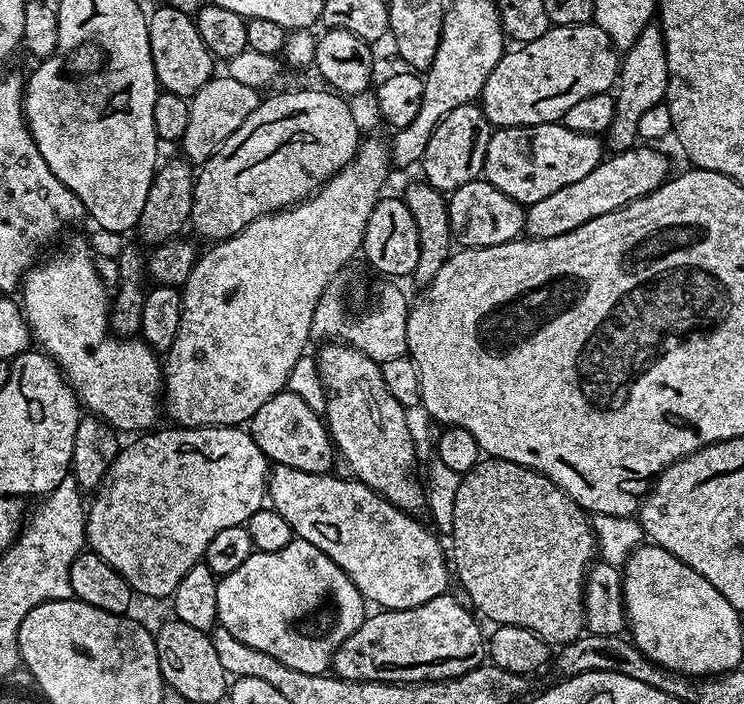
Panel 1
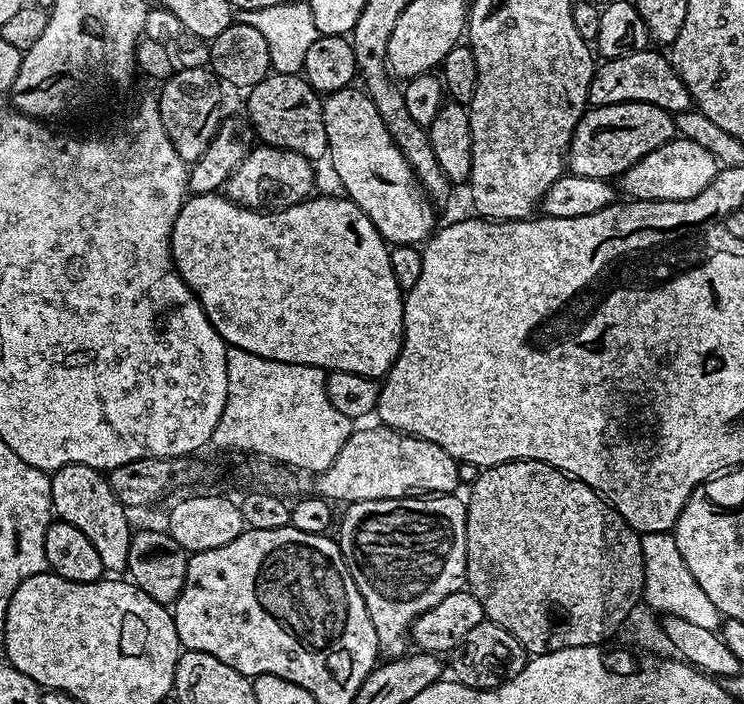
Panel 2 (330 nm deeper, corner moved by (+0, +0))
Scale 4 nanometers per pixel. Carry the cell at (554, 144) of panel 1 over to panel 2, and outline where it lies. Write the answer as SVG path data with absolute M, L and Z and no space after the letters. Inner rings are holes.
M626 102L601 108L589 107L573 130L572 140L568 144L566 168L571 175L582 178L602 178L603 180L619 178L623 176L627 168L634 166L634 162L646 158L646 154L658 150L666 142L674 139L676 135L676 121L673 113L662 110L653 104Z

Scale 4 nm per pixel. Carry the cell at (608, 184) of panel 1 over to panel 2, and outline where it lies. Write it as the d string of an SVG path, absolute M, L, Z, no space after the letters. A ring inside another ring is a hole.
M674 138L627 168L619 177L618 188L623 195L625 192L625 197L634 200L685 200L706 190L717 171L718 165L710 150L698 146L698 142Z

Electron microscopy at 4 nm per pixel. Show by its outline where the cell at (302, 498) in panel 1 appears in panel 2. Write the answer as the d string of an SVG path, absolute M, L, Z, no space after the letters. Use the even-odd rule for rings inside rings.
M456 494L434 496L407 496L401 500L357 500L349 503L344 517L339 517L340 536L338 543L344 555L351 578L358 586L374 622L374 634L378 634L380 652L388 658L405 655L410 644L412 624L426 610L438 606L446 594L461 591L466 577L466 514L465 501Z

